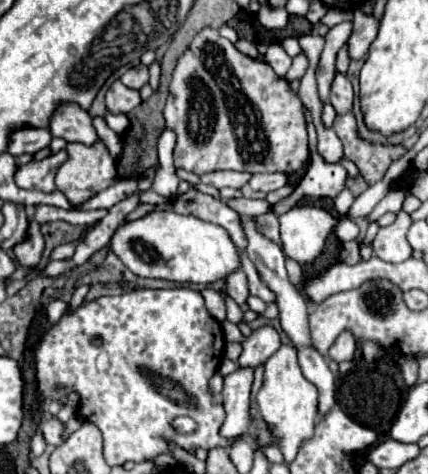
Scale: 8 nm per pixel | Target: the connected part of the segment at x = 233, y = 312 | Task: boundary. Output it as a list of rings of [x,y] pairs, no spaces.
[[[221,291],[221,295],[223,295],[223,299],[225,299],[225,307],[227,307],[227,319],[231,321],[231,323],[239,323],[241,319],[243,319],[243,311],[239,309],[239,305],[225,293],[225,291]]]

